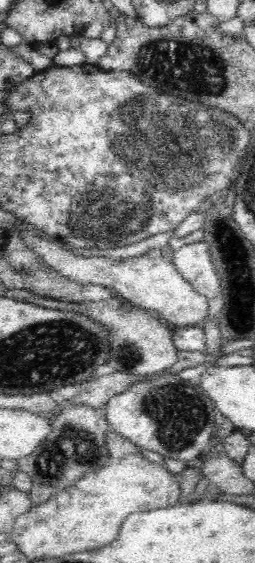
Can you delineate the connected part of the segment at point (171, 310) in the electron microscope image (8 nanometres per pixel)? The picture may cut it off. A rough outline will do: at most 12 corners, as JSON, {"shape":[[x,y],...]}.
{"shape":[[17,221],[62,276],[116,291],[172,328],[202,325],[209,300],[161,250],[74,255]]}

